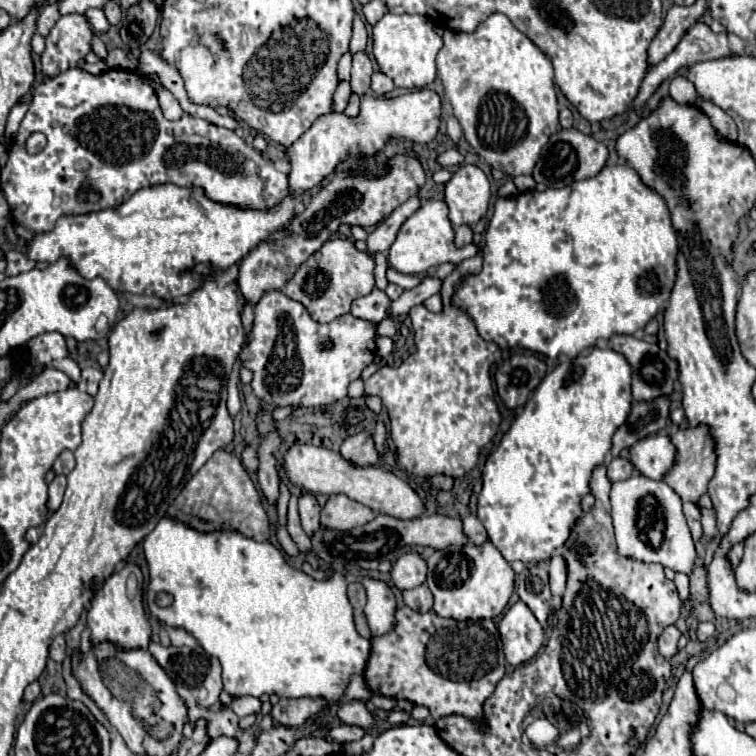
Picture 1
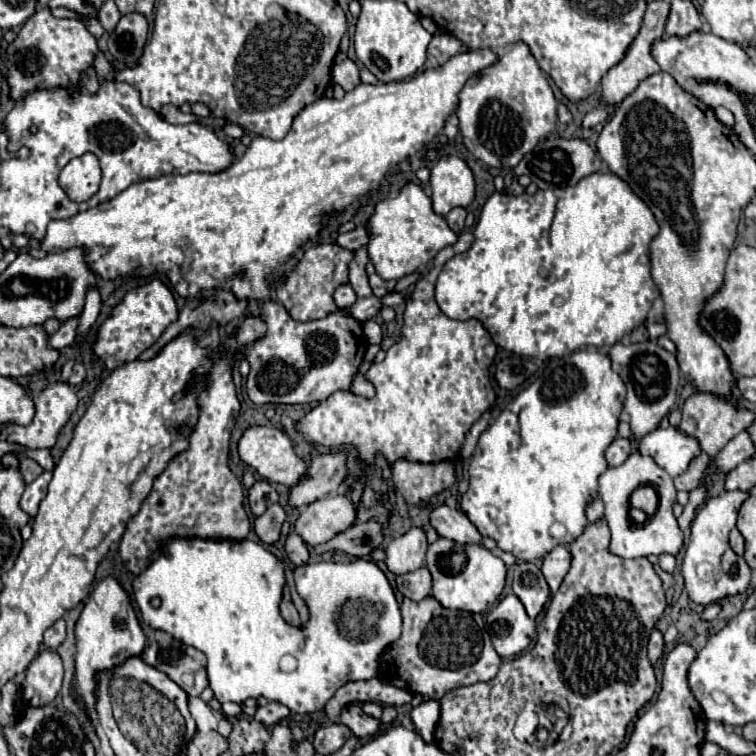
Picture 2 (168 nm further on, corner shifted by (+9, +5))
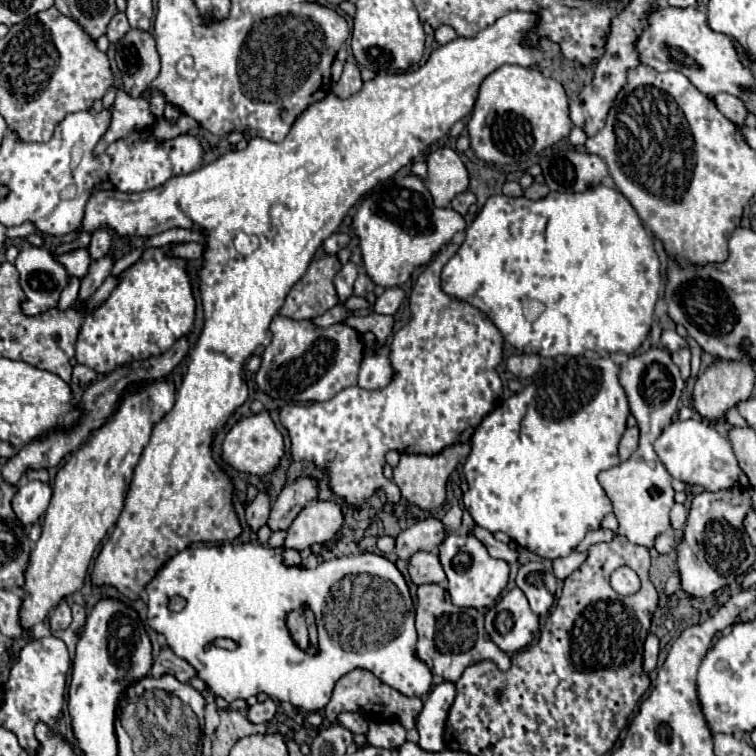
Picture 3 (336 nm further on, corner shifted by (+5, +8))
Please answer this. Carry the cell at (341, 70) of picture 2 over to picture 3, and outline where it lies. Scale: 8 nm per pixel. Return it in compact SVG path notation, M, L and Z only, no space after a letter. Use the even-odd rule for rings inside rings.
M347 62L345 68L343 68L341 78L339 78L337 82L333 82L331 92L333 92L337 98L349 98L349 96L353 96L355 92L359 92L361 84L363 84L363 80L361 80L361 76L359 76L357 64Z

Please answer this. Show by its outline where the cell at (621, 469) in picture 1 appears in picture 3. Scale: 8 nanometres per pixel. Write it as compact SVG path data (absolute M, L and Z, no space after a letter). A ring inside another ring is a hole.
M637 426L627 428L619 444L619 458L627 460L637 450L637 446L639 446L639 428Z

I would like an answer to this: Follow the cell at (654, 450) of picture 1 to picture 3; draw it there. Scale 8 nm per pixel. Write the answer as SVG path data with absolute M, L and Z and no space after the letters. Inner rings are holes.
M697 416L669 424L669 428L665 428L665 432L657 438L655 452L663 462L663 466L669 470L669 474L685 484L697 484L709 492L717 492L723 488L737 488L737 486L741 488L745 484L745 472L739 468L729 440L721 436L709 422ZM713 460L721 460L725 468L713 470Z

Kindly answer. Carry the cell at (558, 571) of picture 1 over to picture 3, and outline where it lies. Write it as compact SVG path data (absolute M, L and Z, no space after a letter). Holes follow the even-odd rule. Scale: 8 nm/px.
M573 550L569 556L553 560L553 572L555 572L555 576L557 576L559 580L565 580L571 572L575 572L575 568L577 568L577 566L581 566L581 564L583 564L583 560L585 560L585 558L587 558L587 554Z

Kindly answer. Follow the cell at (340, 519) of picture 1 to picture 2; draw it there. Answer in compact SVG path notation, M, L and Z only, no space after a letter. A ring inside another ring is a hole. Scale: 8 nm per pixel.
M327 495L301 511L295 531L307 545L319 545L351 527L355 517L355 505L347 495Z

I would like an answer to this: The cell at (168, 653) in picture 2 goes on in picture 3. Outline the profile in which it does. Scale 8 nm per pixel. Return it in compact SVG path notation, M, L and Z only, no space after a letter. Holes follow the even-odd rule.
M163 648L161 654L155 658L153 662L153 670L151 670L151 676L153 678L159 678L163 674L171 674L175 676L179 682L187 682L191 676L197 674L197 670L187 664L185 660L181 660L179 656L175 656L169 648Z

